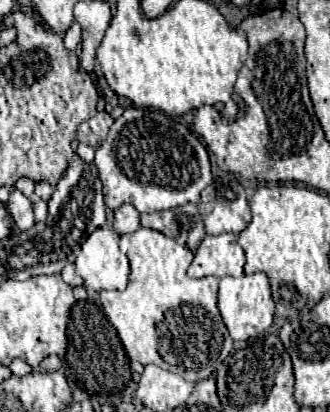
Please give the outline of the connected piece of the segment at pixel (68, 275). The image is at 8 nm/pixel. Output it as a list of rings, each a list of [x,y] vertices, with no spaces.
[[[68,265],[62,269],[62,279],[70,285],[70,287],[84,287],[82,277],[78,277],[75,271],[75,265]]]

